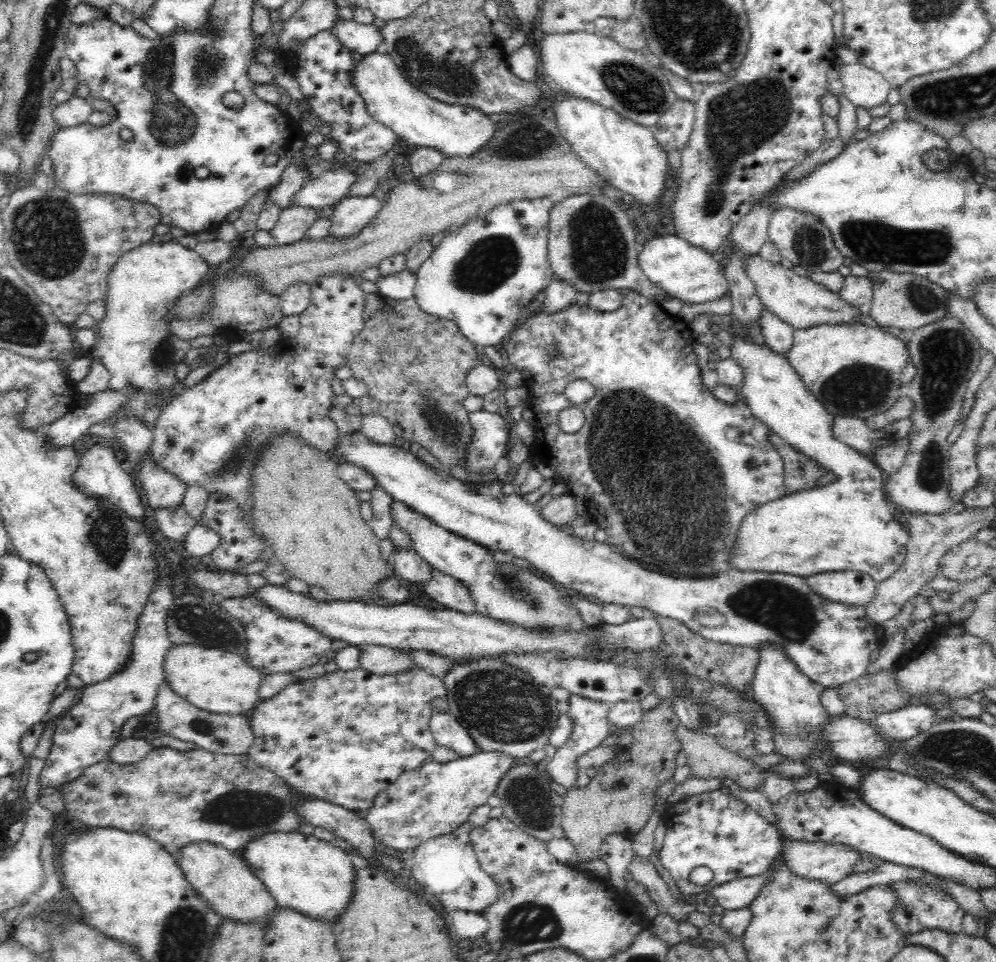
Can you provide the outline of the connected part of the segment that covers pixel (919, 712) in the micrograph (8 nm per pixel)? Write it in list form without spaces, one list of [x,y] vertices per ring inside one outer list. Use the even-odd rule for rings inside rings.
[[[906,704],[894,712],[873,716],[872,723],[878,729],[878,733],[888,739],[906,741],[929,731],[937,722],[941,722],[937,718],[936,708],[937,706],[928,704]]]

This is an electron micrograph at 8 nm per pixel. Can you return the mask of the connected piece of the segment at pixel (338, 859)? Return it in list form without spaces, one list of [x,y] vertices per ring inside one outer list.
[[[268,832],[252,837],[238,852],[250,868],[250,872],[262,881],[266,890],[274,897],[278,907],[289,908],[304,915],[334,922],[338,912],[349,903],[354,887],[355,866],[344,847],[336,842],[326,842],[314,834],[302,832]]]

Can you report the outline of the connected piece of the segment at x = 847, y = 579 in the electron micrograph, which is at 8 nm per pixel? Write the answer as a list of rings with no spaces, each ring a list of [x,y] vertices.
[[[822,572],[805,578],[812,592],[825,600],[865,607],[874,600],[877,583],[862,572]]]

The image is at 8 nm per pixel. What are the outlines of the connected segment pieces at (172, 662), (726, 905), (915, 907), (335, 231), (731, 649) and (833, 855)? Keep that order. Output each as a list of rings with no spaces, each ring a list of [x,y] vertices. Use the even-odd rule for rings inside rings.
[[[194,644],[174,645],[164,656],[163,669],[168,688],[202,710],[217,714],[247,715],[261,701],[258,690],[264,676],[250,668],[240,655]]]
[[[765,874],[754,878],[738,878],[711,888],[709,894],[723,910],[740,910],[748,908],[751,900],[757,895],[765,881]]]
[[[907,880],[906,882],[894,882],[892,887],[896,887],[896,895],[898,895],[898,904],[896,904],[896,910],[892,912],[892,920],[905,934],[905,938],[926,932],[926,930],[938,929],[942,932],[954,934],[962,932],[964,910],[945,892],[934,890],[934,888],[930,888],[929,884],[907,882]]]
[[[374,195],[351,196],[335,204],[331,215],[331,237],[354,236],[372,220],[382,206],[384,199]]]
[[[656,617],[660,624],[660,630],[665,638],[665,646],[670,652],[673,662],[692,675],[700,679],[714,683],[724,683],[738,691],[744,690],[747,682],[753,679],[754,667],[758,662],[758,651],[752,647],[735,647],[730,644],[719,644],[692,632],[687,626],[678,621]]]
[[[784,840],[781,852],[796,875],[831,885],[850,876],[865,857],[843,844],[793,840]]]

